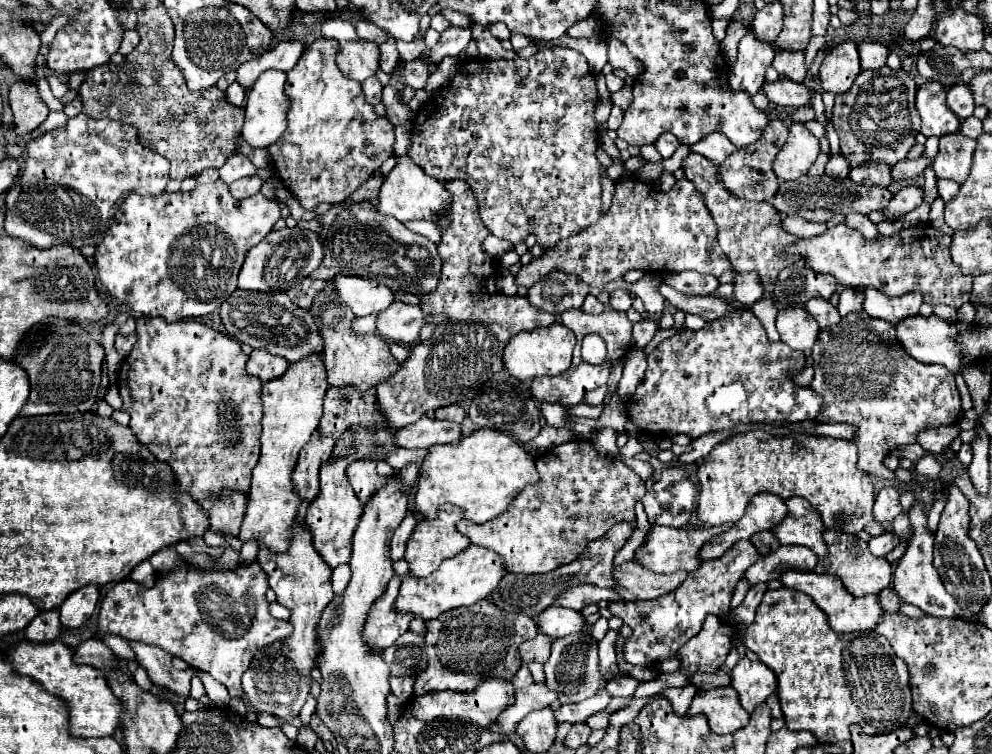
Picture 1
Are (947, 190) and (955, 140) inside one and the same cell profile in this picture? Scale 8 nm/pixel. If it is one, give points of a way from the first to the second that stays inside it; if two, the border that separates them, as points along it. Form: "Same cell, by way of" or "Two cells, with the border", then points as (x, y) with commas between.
Two cells, with the border (938, 179), (947, 179), (953, 182), (960, 183)

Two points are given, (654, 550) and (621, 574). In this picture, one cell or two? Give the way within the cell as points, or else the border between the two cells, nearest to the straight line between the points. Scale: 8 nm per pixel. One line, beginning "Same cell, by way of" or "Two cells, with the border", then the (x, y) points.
Two cells, with the border (634, 560), (635, 562), (638, 562), (641, 566), (644, 566), (645, 568), (652, 570), (653, 572), (670, 574), (677, 570), (684, 570), (688, 573)

